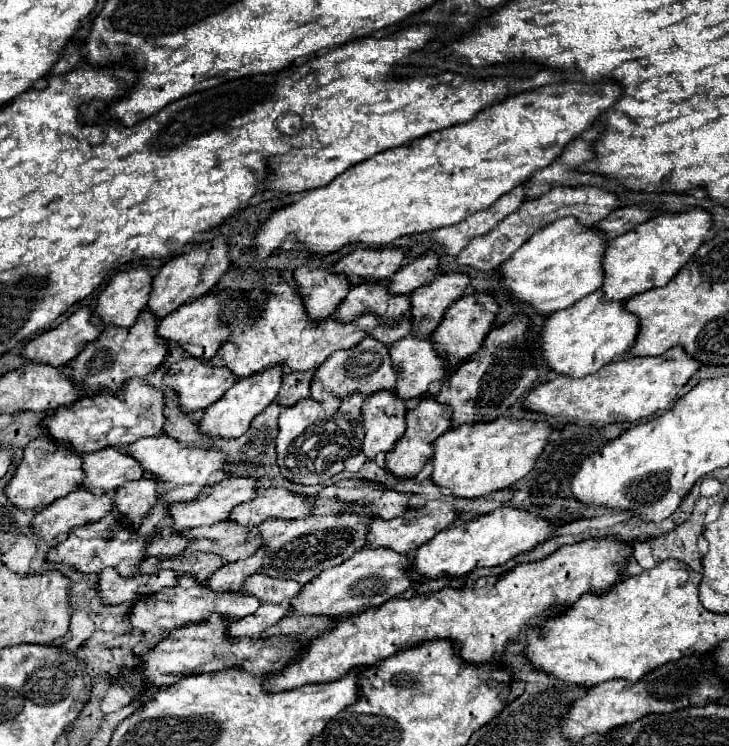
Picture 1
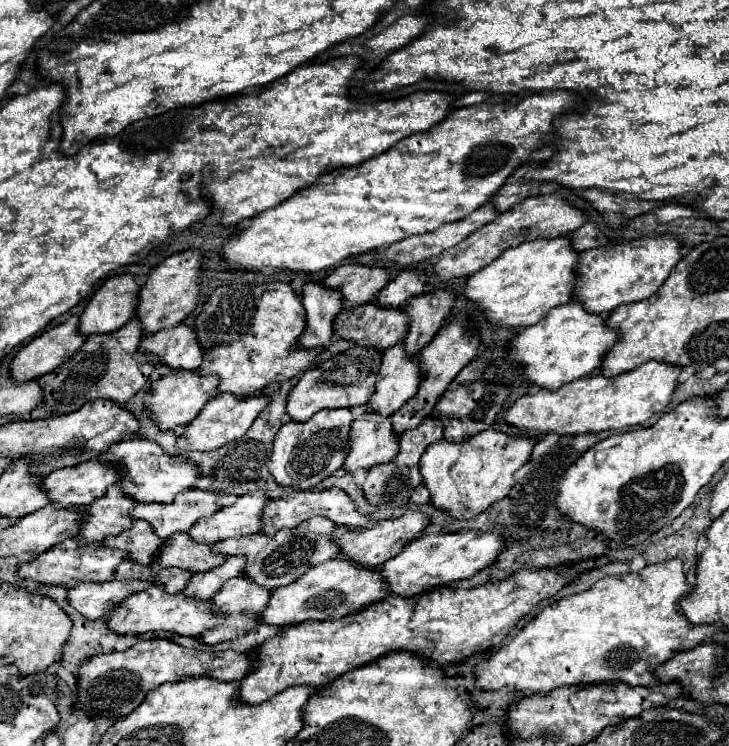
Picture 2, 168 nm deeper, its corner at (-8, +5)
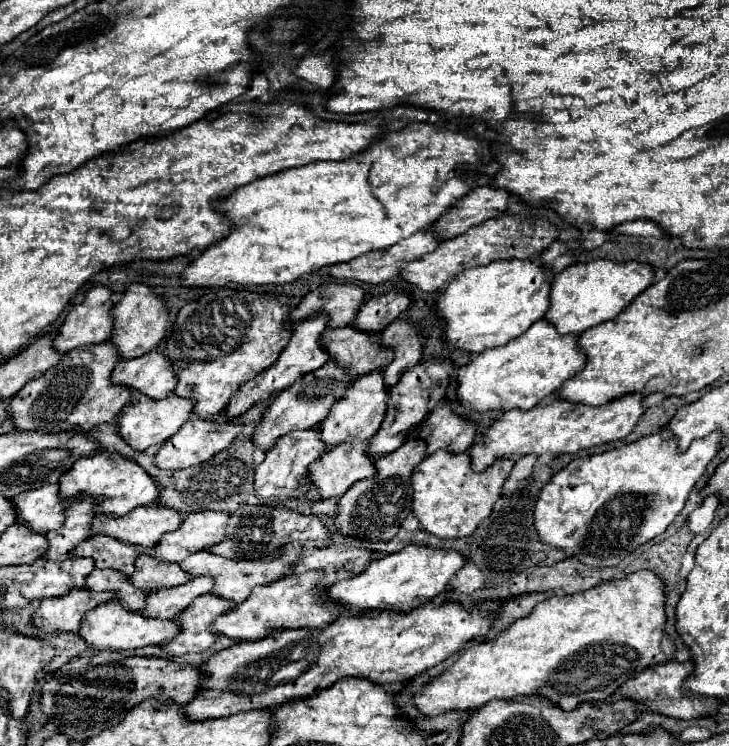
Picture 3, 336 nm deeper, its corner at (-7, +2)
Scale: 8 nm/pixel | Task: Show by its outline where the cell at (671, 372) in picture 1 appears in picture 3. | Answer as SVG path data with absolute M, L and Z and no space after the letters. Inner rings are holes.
M624 394L620 398L614 398L612 402L604 404L604 406L588 406L588 404L574 404L574 402L568 402L568 400L556 400L552 404L546 404L546 406L534 406L530 410L508 410L504 412L490 428L488 432L484 434L484 442L482 444L474 444L470 448L470 454L472 454L472 466L474 470L484 470L486 466L490 466L494 460L498 458L520 458L520 456L526 456L526 454L546 454L546 452L552 452L552 454L574 454L582 448L590 448L590 446L600 446L600 444L606 444L606 442L612 442L612 440L620 440L624 436L628 436L634 426L638 424L638 420L644 416L644 394Z

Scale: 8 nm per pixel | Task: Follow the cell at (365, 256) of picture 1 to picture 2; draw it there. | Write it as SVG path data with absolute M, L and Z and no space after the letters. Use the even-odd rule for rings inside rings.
M341 265L333 269L323 281L325 287L335 289L343 297L343 309L353 309L375 301L381 287L387 283L387 271L381 267Z

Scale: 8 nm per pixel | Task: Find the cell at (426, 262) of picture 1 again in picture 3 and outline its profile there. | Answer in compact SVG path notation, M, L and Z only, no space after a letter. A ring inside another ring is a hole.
M400 290L378 294L362 304L354 326L366 332L382 332L390 322L400 318L410 306L410 296Z

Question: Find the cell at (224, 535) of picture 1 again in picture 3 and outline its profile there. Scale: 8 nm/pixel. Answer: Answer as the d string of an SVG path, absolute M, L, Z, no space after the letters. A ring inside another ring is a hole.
M140 554L136 562L136 572L130 576L130 580L140 590L156 590L178 586L190 580L190 576L182 570L180 564L166 564L148 554Z

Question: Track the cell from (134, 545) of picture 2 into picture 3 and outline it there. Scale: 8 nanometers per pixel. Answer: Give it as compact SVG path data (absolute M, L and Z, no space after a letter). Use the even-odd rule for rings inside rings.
M94 536L82 542L82 546L74 550L74 554L90 556L94 558L98 568L114 568L124 574L134 574L134 562L140 556L138 546L124 544L112 536Z

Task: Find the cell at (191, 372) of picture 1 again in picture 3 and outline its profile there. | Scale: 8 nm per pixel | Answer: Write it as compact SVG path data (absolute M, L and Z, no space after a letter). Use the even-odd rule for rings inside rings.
M170 394L168 398L162 398L162 400L154 400L154 398L148 398L148 396L138 396L136 402L128 404L126 410L122 410L122 416L120 416L120 436L130 442L130 446L138 448L138 450L146 450L154 444L162 444L166 442L174 432L178 432L178 428L192 416L194 412L194 402L178 396L178 394Z

